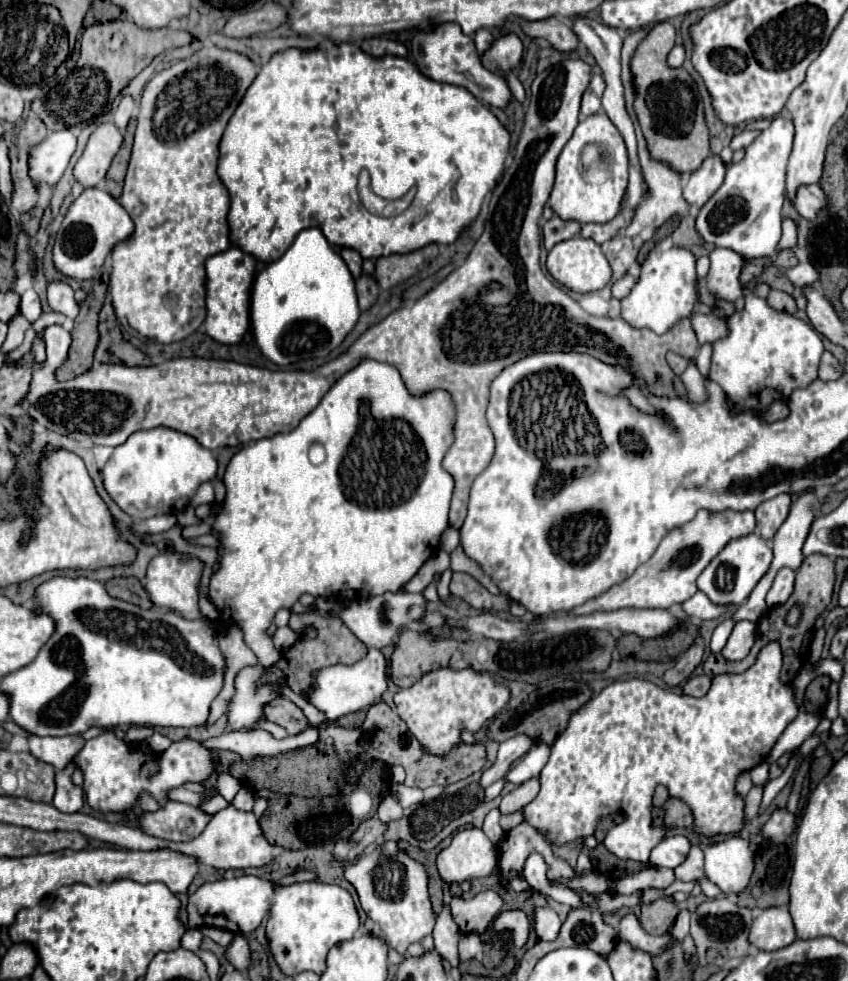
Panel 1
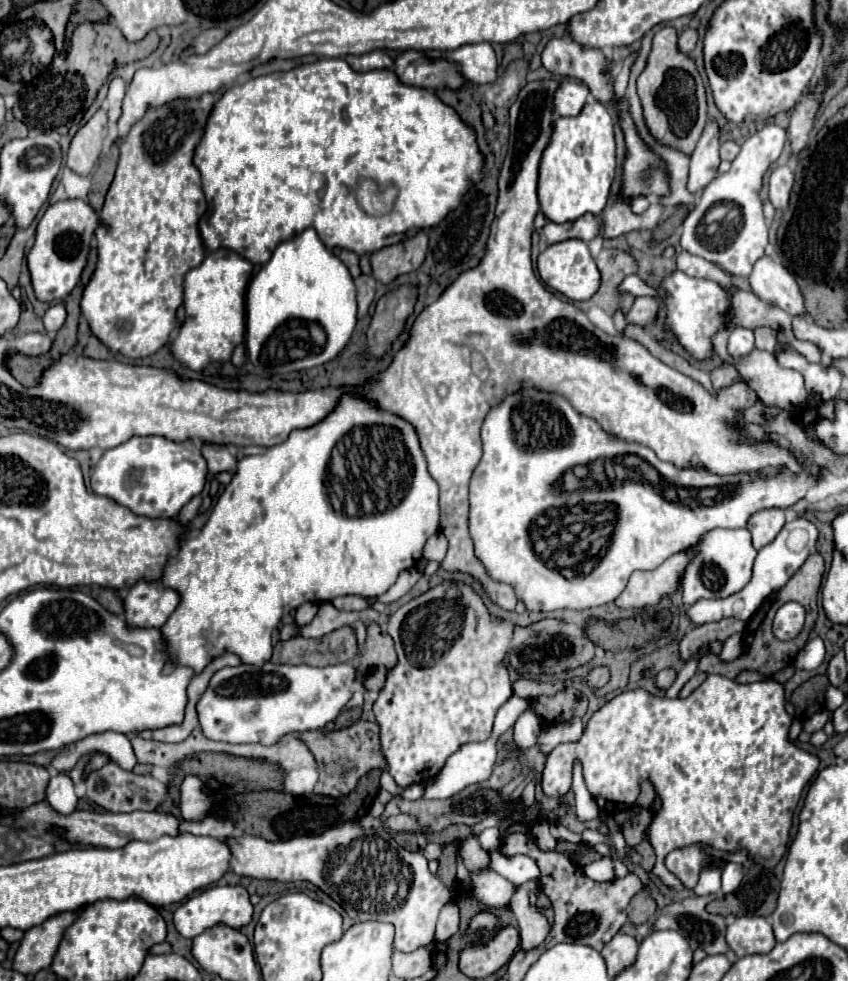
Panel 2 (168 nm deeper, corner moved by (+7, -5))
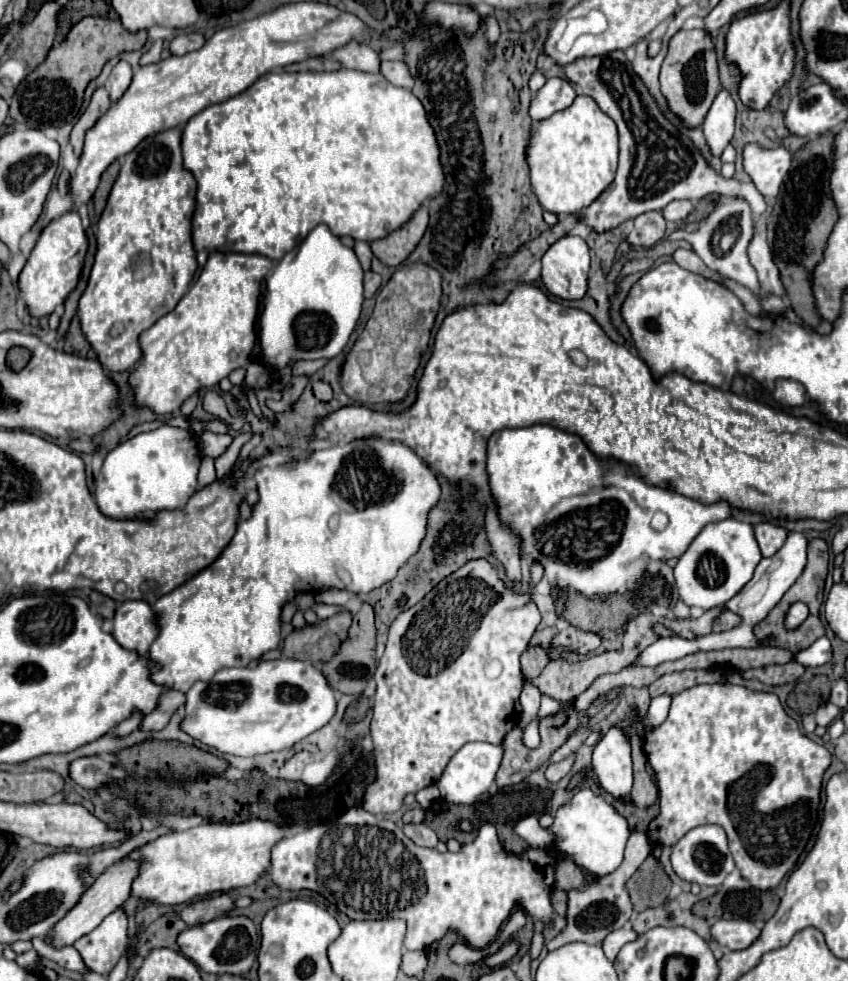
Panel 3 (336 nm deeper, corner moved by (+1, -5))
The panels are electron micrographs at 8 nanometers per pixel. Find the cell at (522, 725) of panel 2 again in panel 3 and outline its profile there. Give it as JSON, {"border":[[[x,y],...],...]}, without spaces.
{"border":[[[526,680],[524,684],[524,690],[522,690],[522,696],[520,696],[520,704],[522,704],[522,714],[520,714],[520,728],[526,726],[530,720],[536,718],[538,714],[538,706],[540,706],[540,690],[530,682]]]}

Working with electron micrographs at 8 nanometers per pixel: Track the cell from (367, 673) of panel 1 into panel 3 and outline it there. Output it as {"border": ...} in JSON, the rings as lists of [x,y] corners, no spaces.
{"border":[[[268,660],[250,668],[222,668],[210,682],[196,682],[186,692],[186,716],[180,722],[182,732],[194,740],[234,756],[256,756],[294,746],[298,740],[326,726],[336,712],[336,692],[328,686],[322,672],[300,660]]]}

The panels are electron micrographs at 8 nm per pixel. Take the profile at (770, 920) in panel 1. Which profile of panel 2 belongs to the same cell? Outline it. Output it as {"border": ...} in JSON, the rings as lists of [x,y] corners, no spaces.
{"border":[[[742,916],[728,926],[728,946],[738,958],[748,954],[768,954],[776,946],[772,924],[764,916]]]}

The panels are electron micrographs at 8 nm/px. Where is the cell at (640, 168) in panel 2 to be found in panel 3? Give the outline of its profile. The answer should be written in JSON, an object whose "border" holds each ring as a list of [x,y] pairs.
{"border":[[[622,50],[594,58],[580,58],[578,62],[562,68],[578,92],[594,98],[600,110],[616,122],[620,134],[620,162],[616,178],[588,208],[582,210],[580,222],[590,224],[596,232],[604,232],[644,212],[664,210],[672,200],[686,198],[696,202],[710,192],[744,198],[754,214],[762,214],[766,210],[764,196],[752,182],[720,178],[692,140],[662,114]]]}

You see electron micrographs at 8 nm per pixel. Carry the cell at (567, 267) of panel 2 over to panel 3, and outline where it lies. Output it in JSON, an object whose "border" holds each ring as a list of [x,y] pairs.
{"border":[[[580,236],[560,238],[542,256],[542,284],[562,300],[578,300],[586,294],[588,270],[590,252]]]}

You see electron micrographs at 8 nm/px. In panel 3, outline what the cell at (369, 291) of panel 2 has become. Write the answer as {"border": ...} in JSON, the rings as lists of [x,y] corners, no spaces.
{"border":[[[372,270],[366,272],[366,274],[364,274],[364,298],[372,298],[372,296],[378,292],[380,282],[382,282],[380,274],[376,274],[376,272],[372,272]]]}

